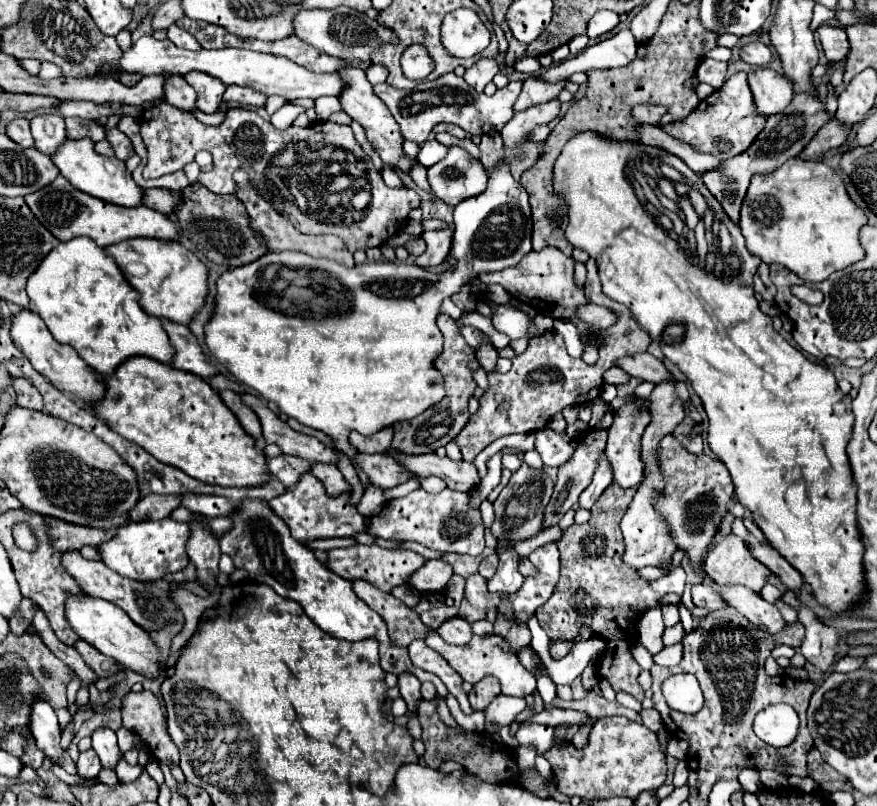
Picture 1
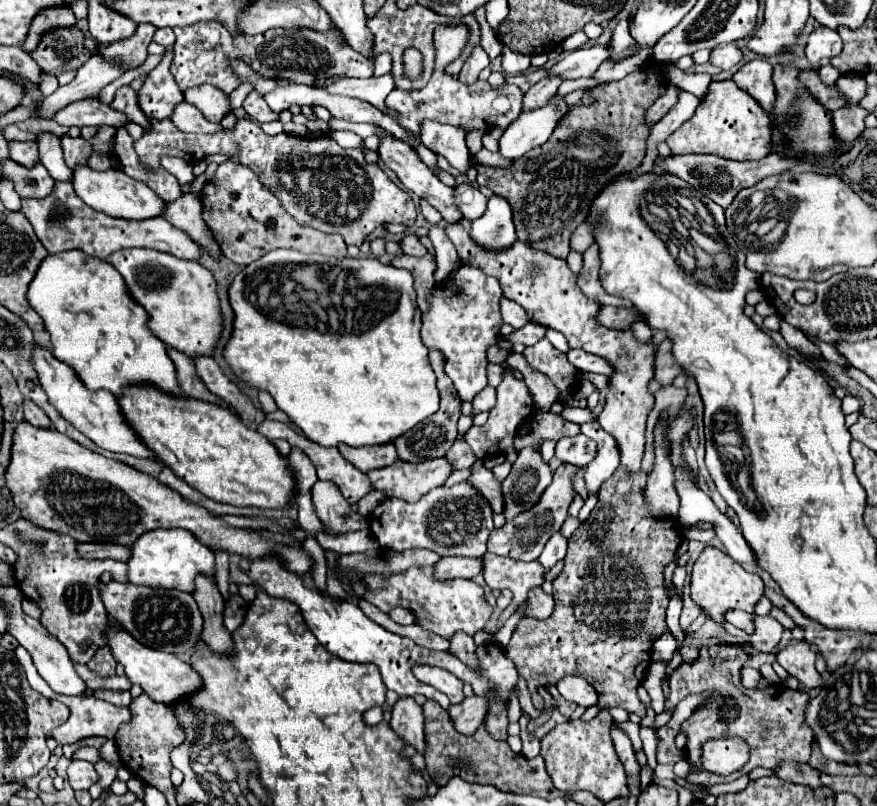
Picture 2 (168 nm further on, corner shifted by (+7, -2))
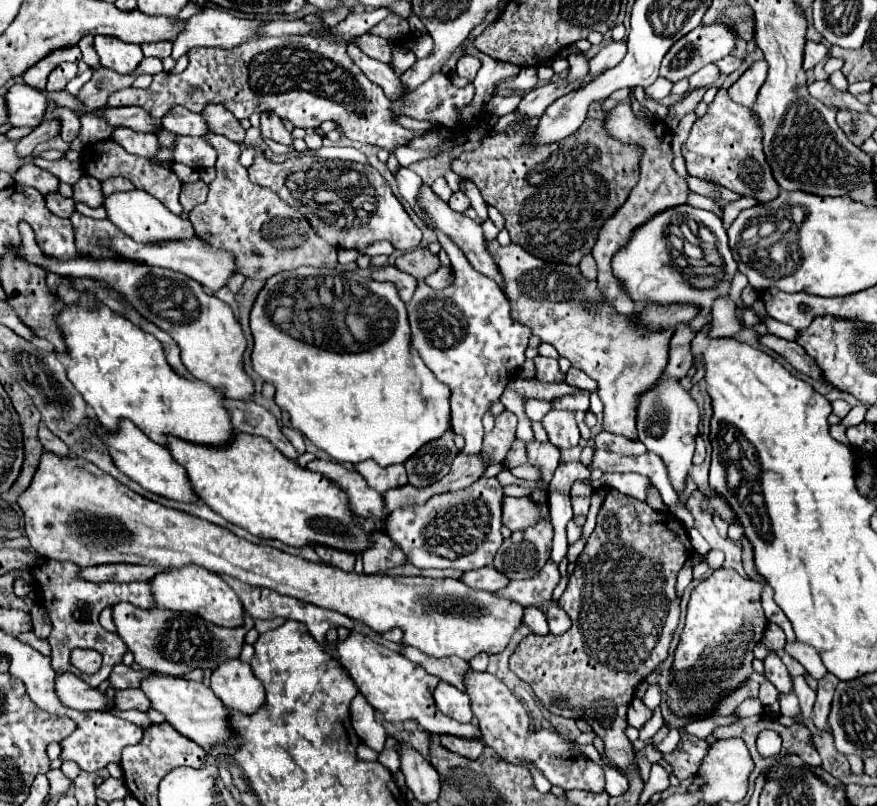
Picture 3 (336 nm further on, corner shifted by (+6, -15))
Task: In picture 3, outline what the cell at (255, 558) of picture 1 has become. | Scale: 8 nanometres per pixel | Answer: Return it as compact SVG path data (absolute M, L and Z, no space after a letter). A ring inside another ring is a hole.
M351 633L345 641L337 641L337 647L325 647L329 655L337 655L341 665L347 669L363 697L369 701L369 705L383 715L389 723L403 723L403 721L417 721L419 727L431 735L455 735L461 739L481 739L479 727L471 723L457 723L455 719L439 713L435 701L433 701L433 689L439 683L437 677L429 675L423 667L417 663L411 663L407 657L383 647L381 643Z

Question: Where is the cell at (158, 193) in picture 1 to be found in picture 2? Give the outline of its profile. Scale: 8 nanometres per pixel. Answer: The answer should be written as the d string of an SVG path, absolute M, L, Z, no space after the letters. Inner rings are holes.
M182 194L178 200L168 202L162 216L176 228L184 230L212 256L220 256L220 246L216 244L212 234L206 232L206 222L202 222L202 202L194 194Z

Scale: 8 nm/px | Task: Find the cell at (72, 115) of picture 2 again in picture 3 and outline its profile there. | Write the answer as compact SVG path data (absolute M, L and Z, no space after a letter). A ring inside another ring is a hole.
M115 127L113 133L111 133L111 139L117 141L119 145L123 145L129 153L145 157L145 159L157 157L157 151L161 147L159 139L155 135L151 135L151 133L137 133L137 131L131 131L127 127Z

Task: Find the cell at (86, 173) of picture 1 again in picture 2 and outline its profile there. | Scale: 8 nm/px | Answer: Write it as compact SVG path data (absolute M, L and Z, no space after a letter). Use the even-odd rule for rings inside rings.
M76 166L72 172L72 186L74 186L74 192L78 194L80 200L90 204L94 210L104 212L114 218L144 220L144 218L160 216L164 210L164 200L160 200L146 184L132 180L122 170L110 168L106 172L96 172L88 166Z

